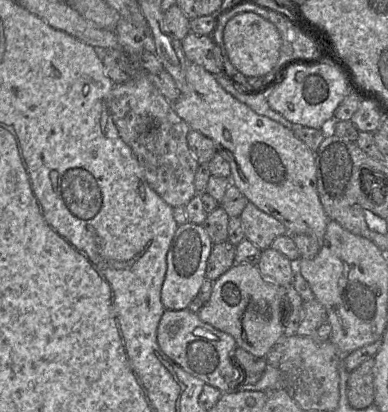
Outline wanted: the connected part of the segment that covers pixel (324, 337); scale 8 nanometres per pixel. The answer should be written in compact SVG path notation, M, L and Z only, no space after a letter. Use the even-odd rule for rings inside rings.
M316 299L303 301L303 319L296 334L316 341L328 341L331 325L324 306Z

